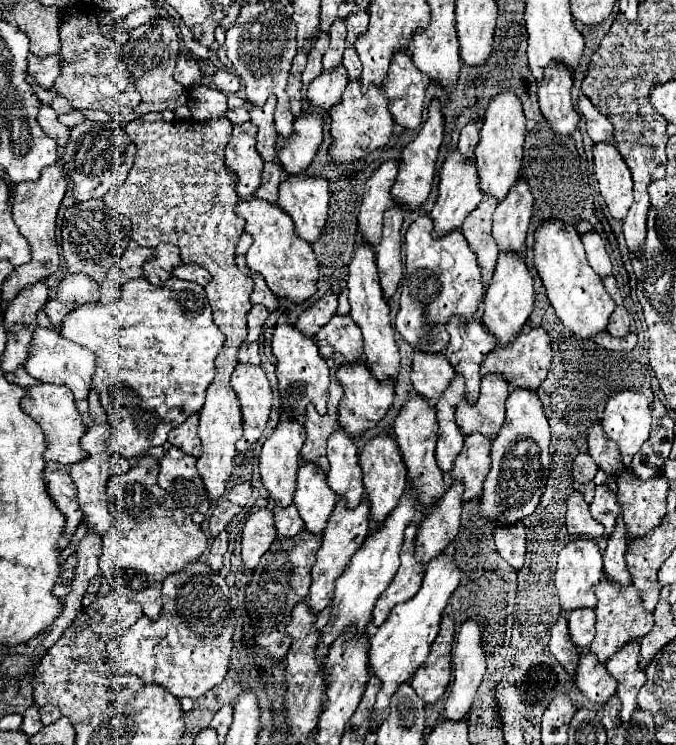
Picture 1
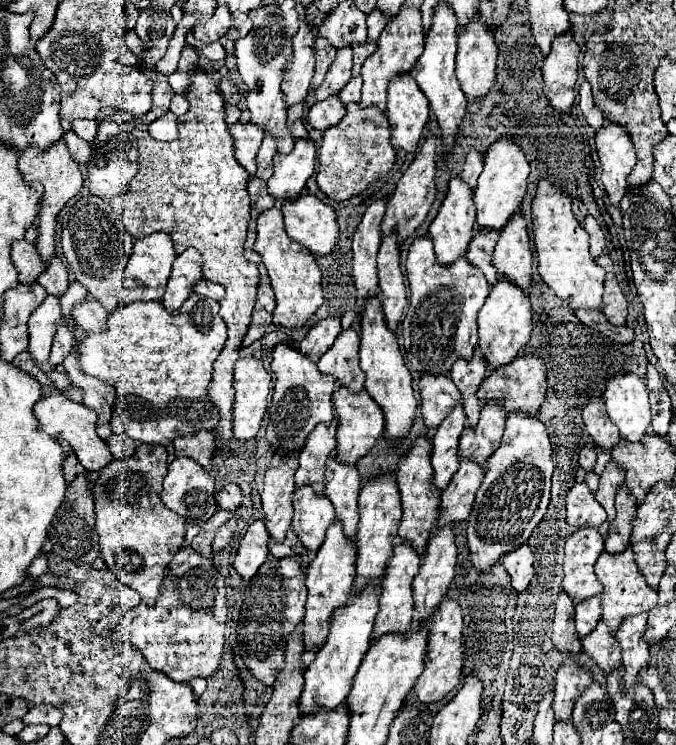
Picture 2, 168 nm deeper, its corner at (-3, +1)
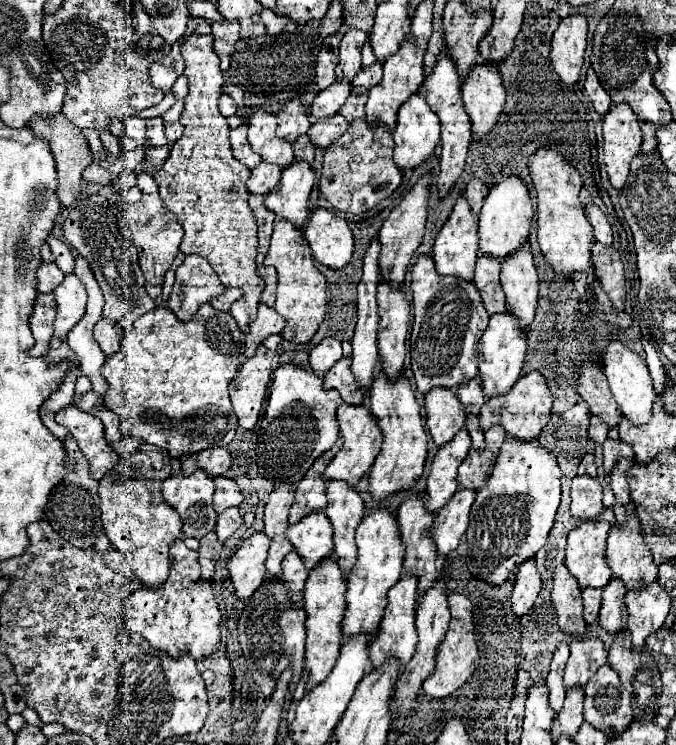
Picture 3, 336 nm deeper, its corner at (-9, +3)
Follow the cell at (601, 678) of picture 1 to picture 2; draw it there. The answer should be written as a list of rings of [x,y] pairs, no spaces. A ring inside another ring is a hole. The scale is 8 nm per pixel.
[[[599,622],[593,634],[585,636],[581,640],[583,652],[605,672],[613,672],[621,668],[621,650],[617,646],[617,640],[609,630],[605,630],[605,622]]]

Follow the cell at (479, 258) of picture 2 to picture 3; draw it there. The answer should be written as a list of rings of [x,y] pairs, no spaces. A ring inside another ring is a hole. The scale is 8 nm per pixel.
[[[479,256],[473,284],[477,286],[483,306],[489,316],[505,312],[503,290],[499,284],[499,270],[501,270],[499,260],[491,260],[491,256]]]

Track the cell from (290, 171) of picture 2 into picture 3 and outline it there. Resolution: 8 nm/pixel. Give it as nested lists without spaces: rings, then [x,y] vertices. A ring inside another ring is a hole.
[[[293,162],[291,168],[285,168],[281,174],[275,192],[265,198],[265,206],[279,218],[291,222],[295,228],[303,228],[309,218],[309,194],[315,182],[313,168],[307,168],[303,162]]]

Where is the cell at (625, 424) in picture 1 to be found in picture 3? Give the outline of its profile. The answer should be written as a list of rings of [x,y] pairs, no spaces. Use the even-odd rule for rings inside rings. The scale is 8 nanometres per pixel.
[[[611,342],[607,346],[605,354],[605,376],[609,380],[609,388],[621,406],[621,412],[625,418],[629,418],[633,424],[645,424],[651,418],[651,406],[655,400],[655,390],[653,390],[653,380],[649,376],[645,360],[633,352],[629,346],[621,342]]]

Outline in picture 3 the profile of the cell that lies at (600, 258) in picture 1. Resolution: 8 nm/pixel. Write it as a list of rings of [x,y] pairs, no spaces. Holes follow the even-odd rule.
[[[595,204],[585,206],[585,212],[587,212],[587,218],[589,218],[591,226],[593,226],[595,240],[601,242],[601,244],[611,244],[613,242],[613,238],[611,238],[611,226],[609,226],[605,214]]]

